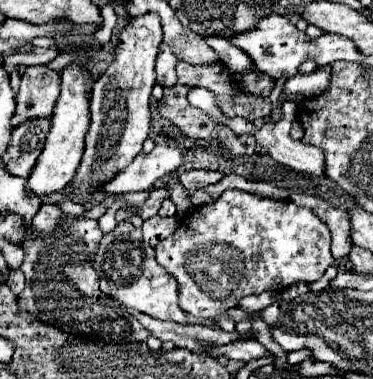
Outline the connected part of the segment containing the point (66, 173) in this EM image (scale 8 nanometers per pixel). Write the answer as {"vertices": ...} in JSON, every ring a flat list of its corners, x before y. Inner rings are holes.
{"vertices":[[69,64,61,72,61,96,59,96,55,112,51,116,51,128,49,128,43,152,37,158,37,164,31,172,31,176,27,178,27,192,29,194,49,196,49,194,61,192,73,180,73,176,79,168,83,148,85,148,85,134,89,130,89,120,91,120,89,96,85,92,85,88,89,88,95,78,87,70,83,70,81,82,77,78,79,76,77,76,77,66,75,64]]}

